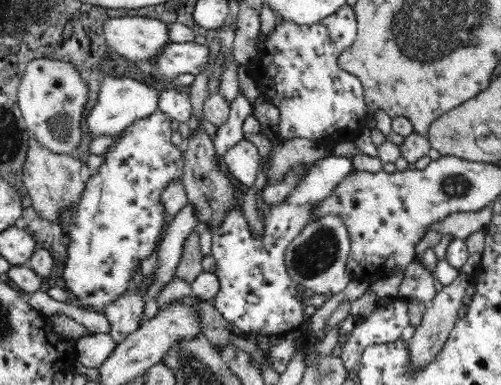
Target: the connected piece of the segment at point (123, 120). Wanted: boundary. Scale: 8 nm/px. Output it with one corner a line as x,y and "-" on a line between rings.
105,76
103,82
101,82
101,90
99,90
99,96
93,104
93,108
87,112
87,118
85,118
85,126
87,126
87,132
91,138
97,138
97,136
113,136
113,134
123,134
125,128
129,128
131,124
147,118
147,116
153,116
155,112
159,112
159,94
153,86
147,86
147,84
141,84
133,78
111,78
111,76

